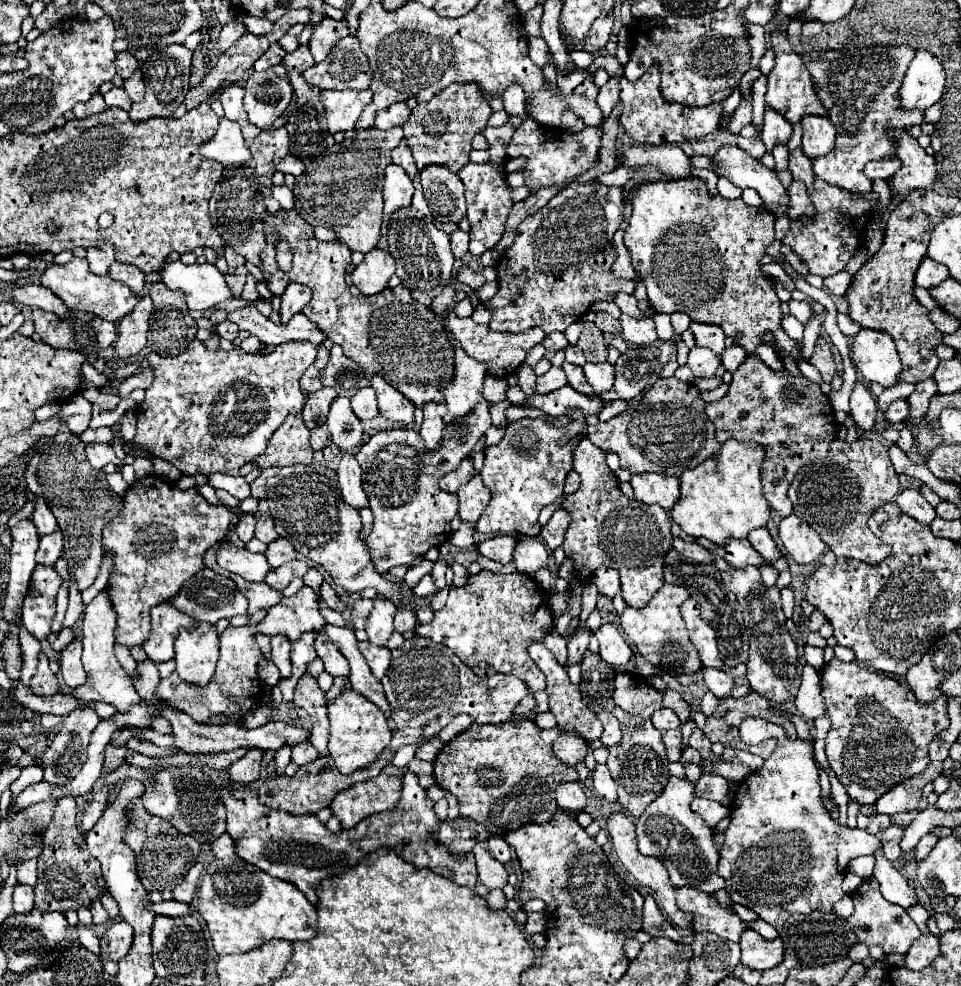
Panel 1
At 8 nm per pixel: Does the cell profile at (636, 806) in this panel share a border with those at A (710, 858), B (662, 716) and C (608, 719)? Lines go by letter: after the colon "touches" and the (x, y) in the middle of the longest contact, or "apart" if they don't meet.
A: touches (654, 799)
B: touches (653, 725)
C: touches (620, 728)

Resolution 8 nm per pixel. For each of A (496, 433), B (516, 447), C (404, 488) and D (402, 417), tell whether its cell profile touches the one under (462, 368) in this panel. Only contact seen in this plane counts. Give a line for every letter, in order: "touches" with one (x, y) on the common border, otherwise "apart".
A: apart
B: apart
C: touches (466, 415)
D: apart

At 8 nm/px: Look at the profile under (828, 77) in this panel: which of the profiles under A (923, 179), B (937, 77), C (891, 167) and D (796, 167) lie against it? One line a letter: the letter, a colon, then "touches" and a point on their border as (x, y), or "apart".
A: touches (895, 139)
B: touches (901, 85)
C: touches (874, 160)
D: touches (813, 169)

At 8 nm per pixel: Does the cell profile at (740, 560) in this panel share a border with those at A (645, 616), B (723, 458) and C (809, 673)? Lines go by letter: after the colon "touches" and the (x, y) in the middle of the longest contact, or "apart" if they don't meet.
A: apart
B: touches (731, 538)
C: apart

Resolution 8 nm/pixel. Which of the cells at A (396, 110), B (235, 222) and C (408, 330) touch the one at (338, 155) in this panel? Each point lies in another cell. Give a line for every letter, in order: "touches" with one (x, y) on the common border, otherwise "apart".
A: touches (386, 129)
B: touches (289, 138)
C: touches (301, 215)

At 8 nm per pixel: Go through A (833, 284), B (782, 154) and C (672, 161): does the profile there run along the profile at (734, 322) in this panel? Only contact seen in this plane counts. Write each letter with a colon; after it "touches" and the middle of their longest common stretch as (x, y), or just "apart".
A: apart
B: apart
C: touches (680, 179)

